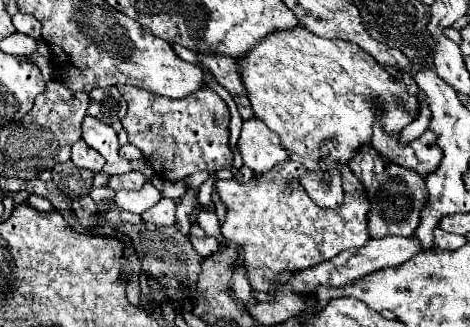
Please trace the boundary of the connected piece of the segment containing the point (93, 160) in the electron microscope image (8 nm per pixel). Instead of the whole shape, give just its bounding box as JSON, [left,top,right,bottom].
[72,139,106,173]

